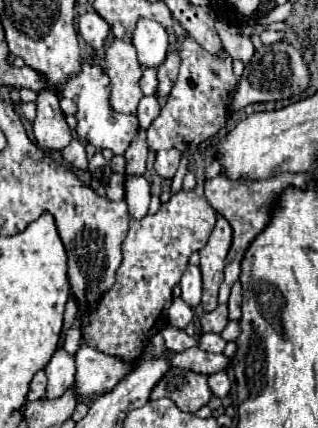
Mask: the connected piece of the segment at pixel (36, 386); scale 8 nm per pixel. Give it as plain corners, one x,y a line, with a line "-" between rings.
39,370
33,380
31,380
31,386
29,386
29,394
27,394
27,402
35,402
39,398
43,398
47,392
47,376
43,370

